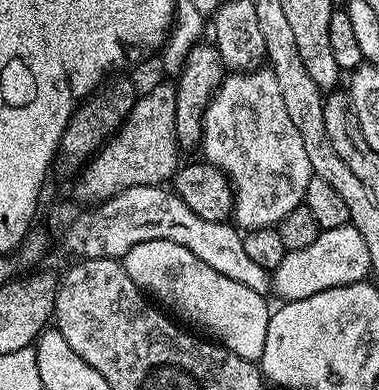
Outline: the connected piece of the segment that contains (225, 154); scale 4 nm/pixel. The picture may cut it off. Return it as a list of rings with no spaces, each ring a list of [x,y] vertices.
[[[260,66],[249,72],[236,72],[228,75],[226,79],[224,79],[223,84],[217,90],[217,94],[209,102],[209,106],[205,110],[203,138],[201,141],[201,149],[202,148],[202,159],[215,168],[223,169],[224,174],[226,174],[228,180],[231,182],[233,189],[233,220],[240,229],[250,230],[253,228],[276,227],[283,221],[285,214],[289,214],[289,210],[298,208],[303,204],[305,190],[309,186],[313,173],[309,166],[309,158],[305,155],[305,142],[301,142],[301,130],[297,130],[293,118],[289,118],[289,110],[285,110],[285,98],[281,98],[281,86],[277,86],[277,78],[274,73],[271,72],[270,67]]]

